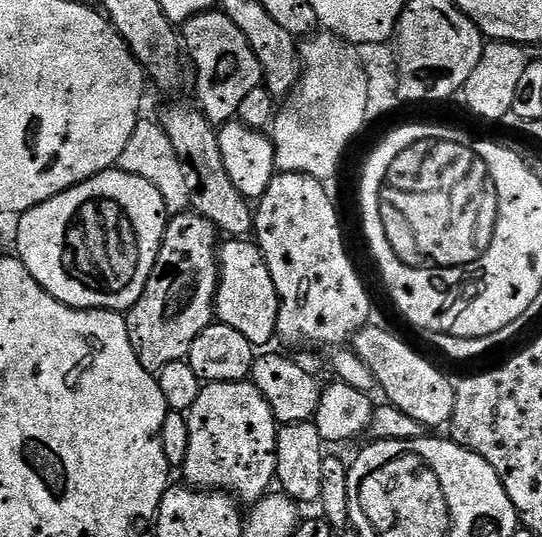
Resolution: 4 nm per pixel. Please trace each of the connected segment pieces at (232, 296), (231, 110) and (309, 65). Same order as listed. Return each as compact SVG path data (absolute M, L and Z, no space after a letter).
M228 238L219 245L220 284L216 288L215 319L242 334L254 346L277 339L280 299L260 245L248 238Z
M209 10L191 16L182 25L182 44L187 55L192 55L196 67L196 96L198 107L213 126L223 126L237 119L237 112L250 90L261 87L264 68L258 62L246 34L230 22L225 12Z
M322 32L307 37L300 45L302 75L299 89L302 92L291 106L275 115L270 130L270 139L275 146L277 171L304 173L321 182L329 182L339 166L342 154L352 138L356 137L368 122L369 88L367 72L361 51L350 43Z

